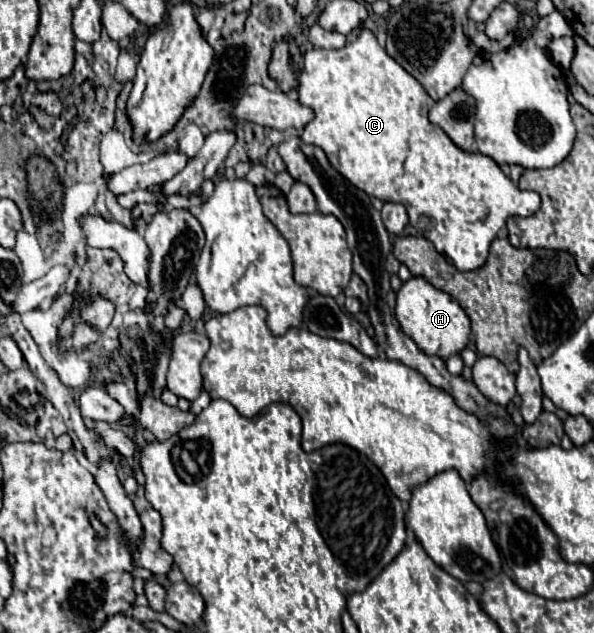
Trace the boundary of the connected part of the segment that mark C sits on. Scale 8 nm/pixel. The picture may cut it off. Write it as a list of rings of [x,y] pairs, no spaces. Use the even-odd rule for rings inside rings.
[[[368,28],[340,50],[312,48],[304,54],[304,66],[298,78],[298,102],[314,112],[314,118],[300,134],[302,142],[322,148],[334,170],[346,176],[358,190],[382,202],[404,204],[410,224],[418,234],[430,240],[462,272],[476,270],[486,262],[490,242],[506,224],[508,216],[532,216],[540,208],[538,192],[520,190],[492,158],[460,150],[442,128],[428,120],[430,96],[416,78],[386,54]]]

